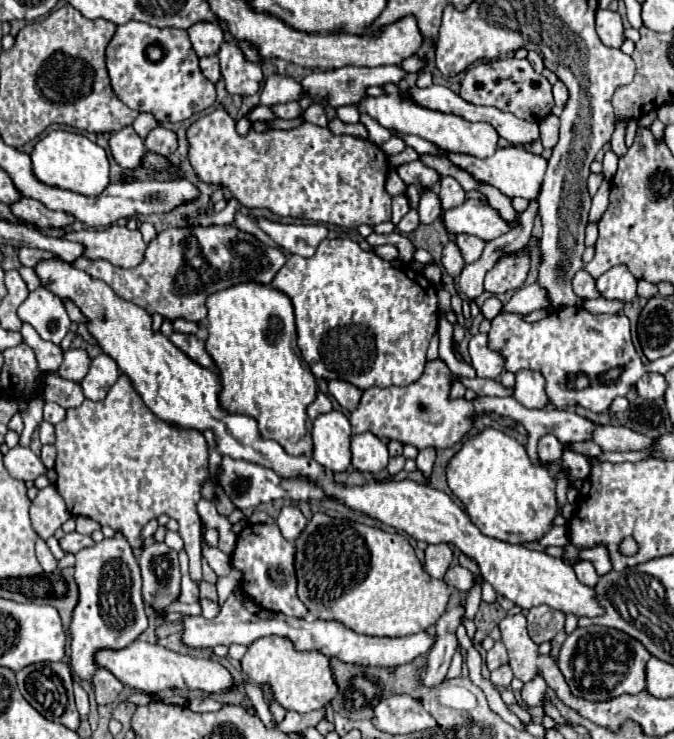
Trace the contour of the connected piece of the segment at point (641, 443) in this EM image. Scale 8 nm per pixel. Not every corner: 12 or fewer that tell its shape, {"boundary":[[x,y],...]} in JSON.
{"boundary":[[598,426],[594,444],[606,450],[646,450],[652,440],[622,426]]}

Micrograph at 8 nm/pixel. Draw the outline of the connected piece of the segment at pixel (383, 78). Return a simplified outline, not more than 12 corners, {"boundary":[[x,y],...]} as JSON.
{"boundary":[[344,66],[302,80],[300,108],[316,96],[356,104],[368,86],[398,82],[400,66]]}

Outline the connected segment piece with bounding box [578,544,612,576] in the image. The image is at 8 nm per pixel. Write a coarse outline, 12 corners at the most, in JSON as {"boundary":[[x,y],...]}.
{"boundary":[[604,544],[578,549],[579,556],[594,564],[598,576],[612,570]]}

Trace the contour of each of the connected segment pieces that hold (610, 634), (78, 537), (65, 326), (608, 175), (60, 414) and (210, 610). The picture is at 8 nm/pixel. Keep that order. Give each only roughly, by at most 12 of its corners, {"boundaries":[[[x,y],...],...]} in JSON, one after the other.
{"boundaries":[[[594,624],[558,654],[574,696],[608,700],[646,688],[652,654]],[[66,534],[60,540],[62,550],[80,552],[82,548],[94,546],[90,536]],[[42,286],[18,318],[42,340],[62,342],[72,324],[62,300]],[[614,152],[604,154],[604,178],[610,182],[618,168]],[[56,402],[44,404],[44,420],[58,424],[66,410]],[[204,598],[202,606],[204,618],[214,618],[220,612],[220,604]]]}

